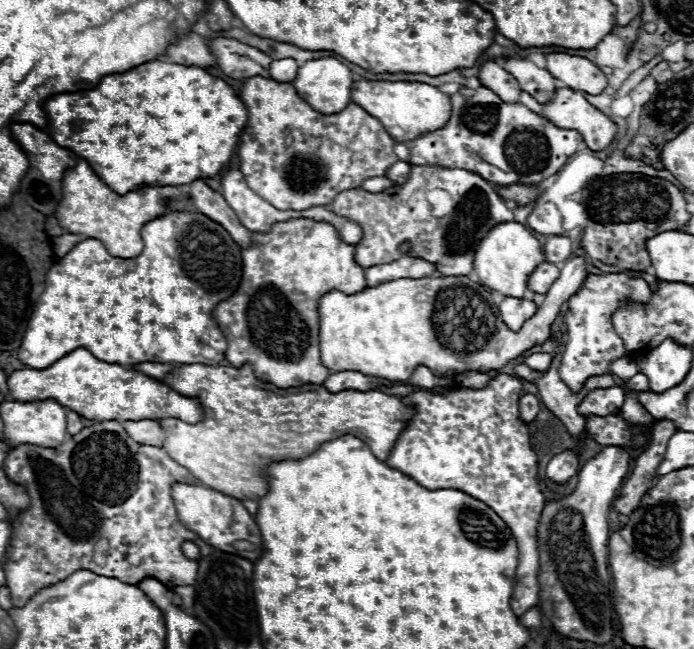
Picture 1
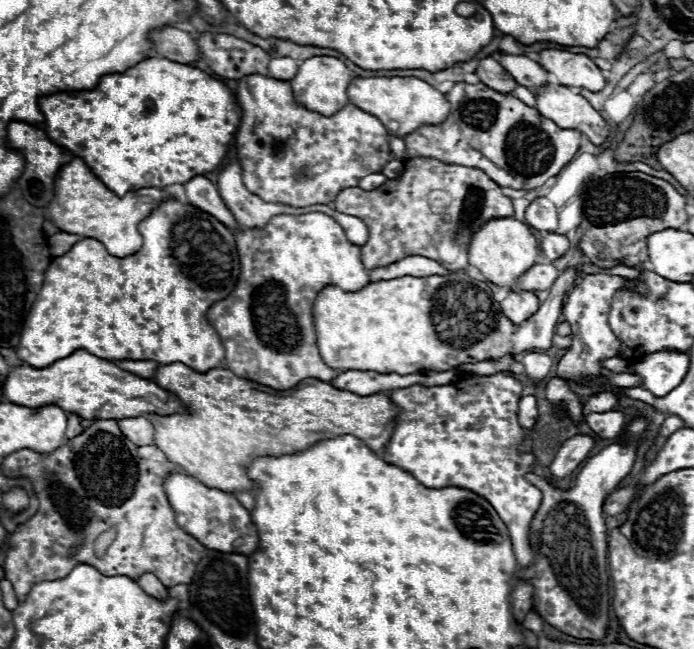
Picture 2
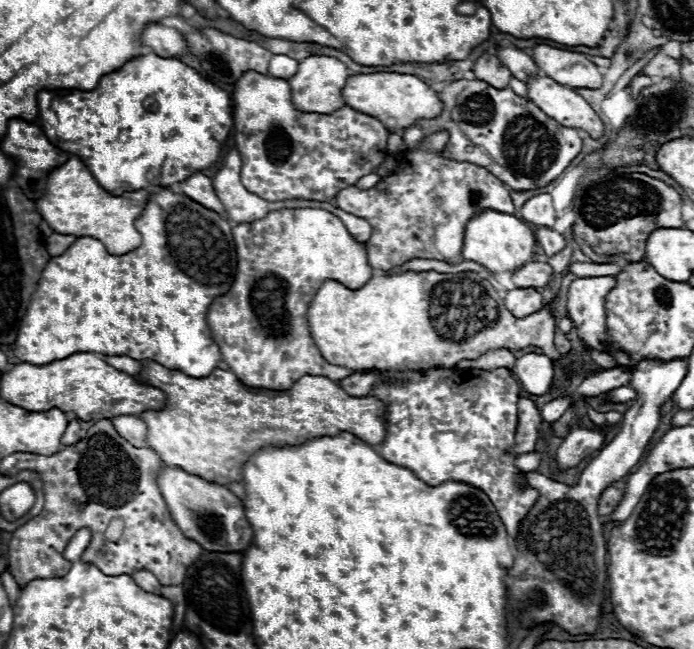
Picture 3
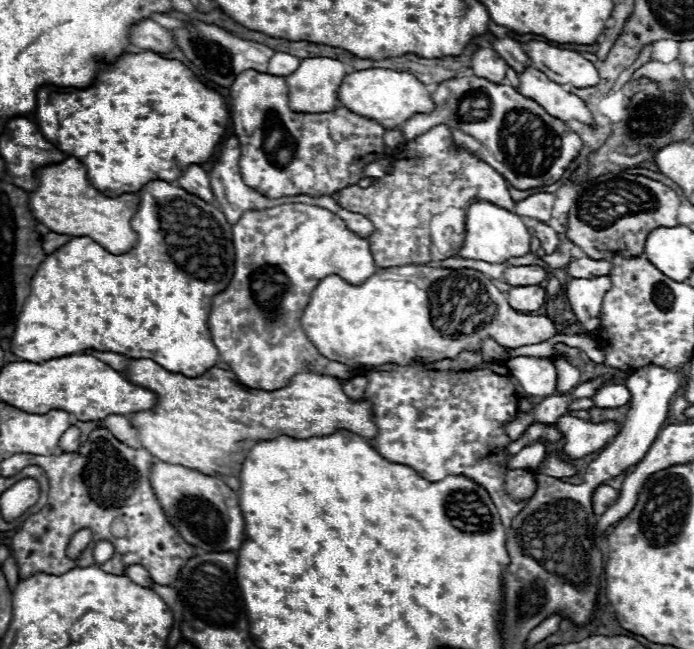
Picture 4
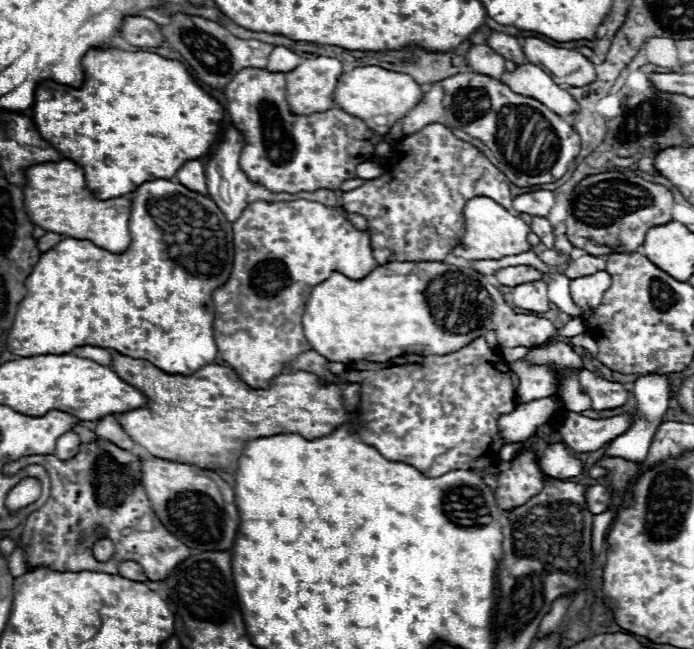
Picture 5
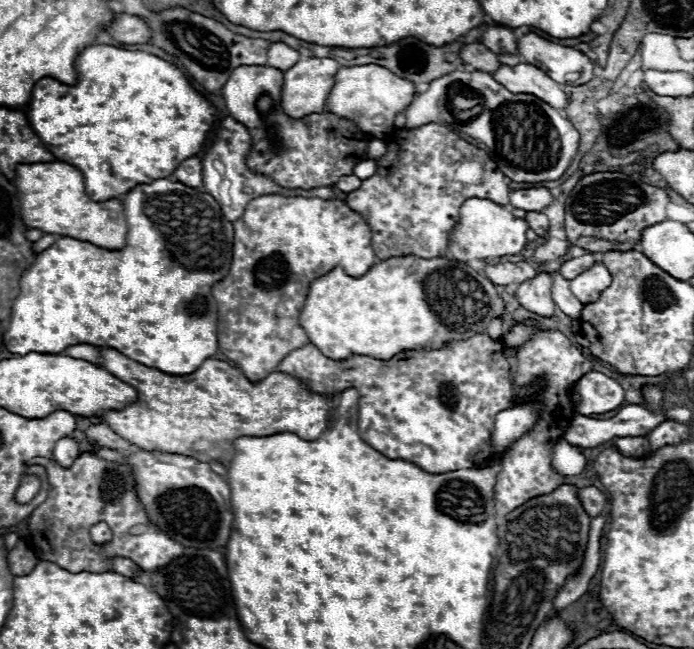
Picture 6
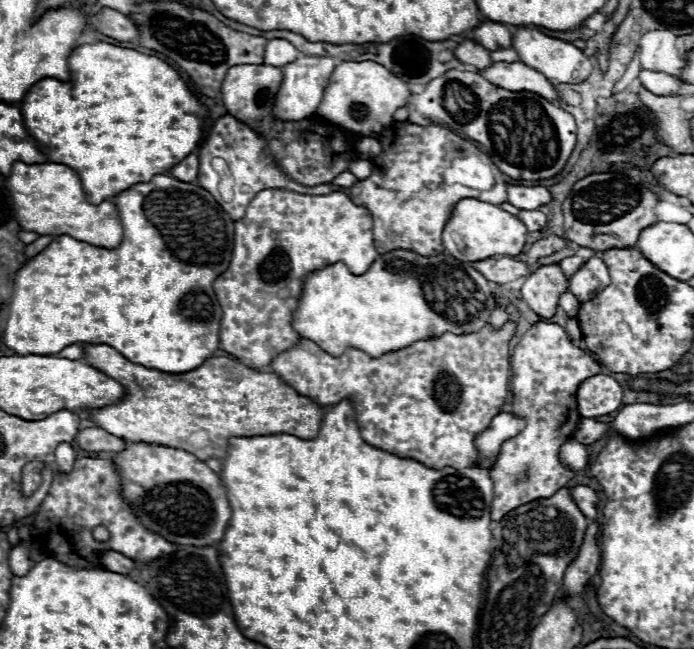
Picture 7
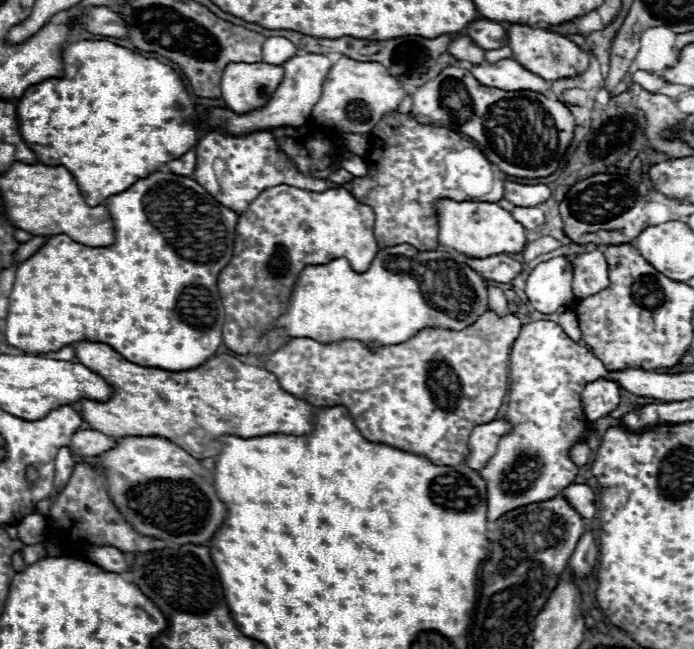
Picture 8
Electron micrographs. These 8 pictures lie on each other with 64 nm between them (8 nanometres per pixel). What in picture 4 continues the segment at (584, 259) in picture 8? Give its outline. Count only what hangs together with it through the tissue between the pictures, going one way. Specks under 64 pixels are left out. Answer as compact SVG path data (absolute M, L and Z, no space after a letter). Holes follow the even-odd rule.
M596 276L596 278L572 278L568 282L566 298L576 314L576 320L586 328L586 334L590 338L596 338L596 332L600 328L600 308L602 298L610 290L612 282L608 276Z

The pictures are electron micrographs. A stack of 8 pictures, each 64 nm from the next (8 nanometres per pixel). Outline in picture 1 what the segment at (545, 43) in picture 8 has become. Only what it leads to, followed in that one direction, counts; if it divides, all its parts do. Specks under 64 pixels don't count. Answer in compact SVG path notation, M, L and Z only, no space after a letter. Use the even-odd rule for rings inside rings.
M564 52L546 54L546 70L568 88L584 90L590 94L602 92L602 88L606 88L608 82L604 72L588 58L570 56Z

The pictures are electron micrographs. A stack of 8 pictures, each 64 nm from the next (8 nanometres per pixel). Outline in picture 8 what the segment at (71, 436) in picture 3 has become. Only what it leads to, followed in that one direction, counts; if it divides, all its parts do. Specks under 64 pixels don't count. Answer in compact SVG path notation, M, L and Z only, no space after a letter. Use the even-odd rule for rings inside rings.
M64 446L58 450L56 460L54 460L54 494L66 486L66 482L72 474L72 468L74 468L74 458L72 458L70 450Z

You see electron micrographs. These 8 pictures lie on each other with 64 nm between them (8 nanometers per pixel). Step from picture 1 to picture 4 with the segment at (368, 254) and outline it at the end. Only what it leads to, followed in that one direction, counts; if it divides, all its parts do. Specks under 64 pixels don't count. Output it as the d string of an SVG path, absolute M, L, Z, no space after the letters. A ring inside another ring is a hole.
M438 124L416 136L412 142L404 144L398 150L398 158L392 164L392 174L376 178L368 188L344 188L336 194L336 200L342 208L366 216L374 224L374 232L368 236L370 252L374 264L380 268L390 268L394 264L426 264L438 262L456 256L464 240L464 220L466 208L474 200L490 200L500 208L514 212L514 200L510 198L509 185L502 174L498 174L484 160L472 156L468 150L458 150L448 126Z

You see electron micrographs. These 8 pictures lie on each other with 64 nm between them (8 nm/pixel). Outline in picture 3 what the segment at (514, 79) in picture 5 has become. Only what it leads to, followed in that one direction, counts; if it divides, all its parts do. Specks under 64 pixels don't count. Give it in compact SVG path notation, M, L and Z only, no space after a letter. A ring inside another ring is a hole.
M532 76L528 82L528 98L546 112L546 116L552 116L558 120L558 124L568 128L582 128L592 138L602 136L602 122L596 116L596 112L590 108L590 104L578 96L574 90L564 88L550 80L548 76Z

